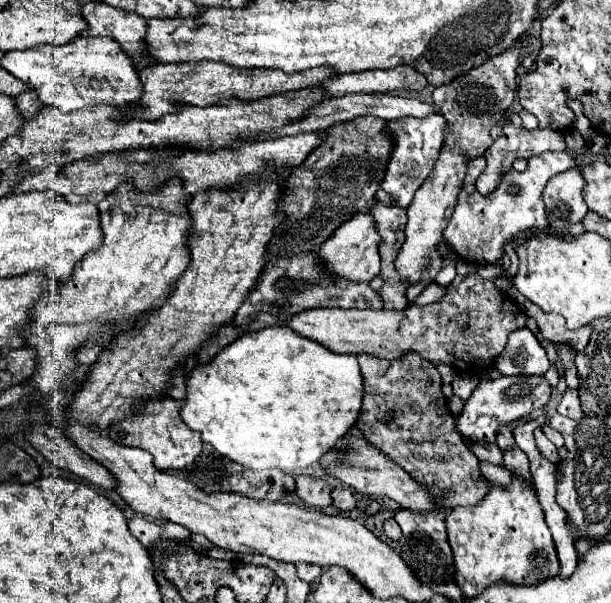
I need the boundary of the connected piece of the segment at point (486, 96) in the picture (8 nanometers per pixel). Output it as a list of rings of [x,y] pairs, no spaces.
[[[509,48],[505,50],[505,54],[499,54],[497,58],[487,60],[483,66],[469,70],[469,74],[463,74],[461,78],[457,78],[457,82],[435,88],[433,92],[433,104],[441,110],[447,122],[445,144],[441,148],[433,172],[417,190],[413,202],[407,208],[407,240],[397,256],[395,266],[401,278],[409,284],[417,284],[423,280],[433,282],[441,270],[443,258],[435,252],[435,246],[443,240],[441,230],[445,230],[457,204],[457,196],[467,174],[467,162],[485,154],[485,150],[493,144],[493,138],[489,134],[491,128],[511,108],[517,90],[517,66],[517,48]]]

